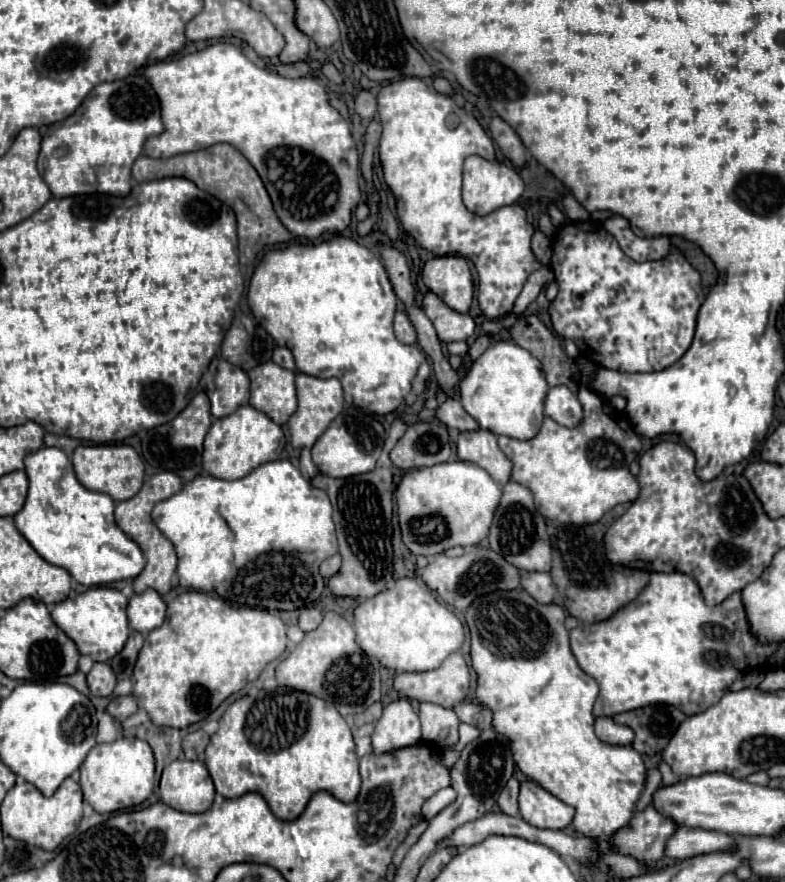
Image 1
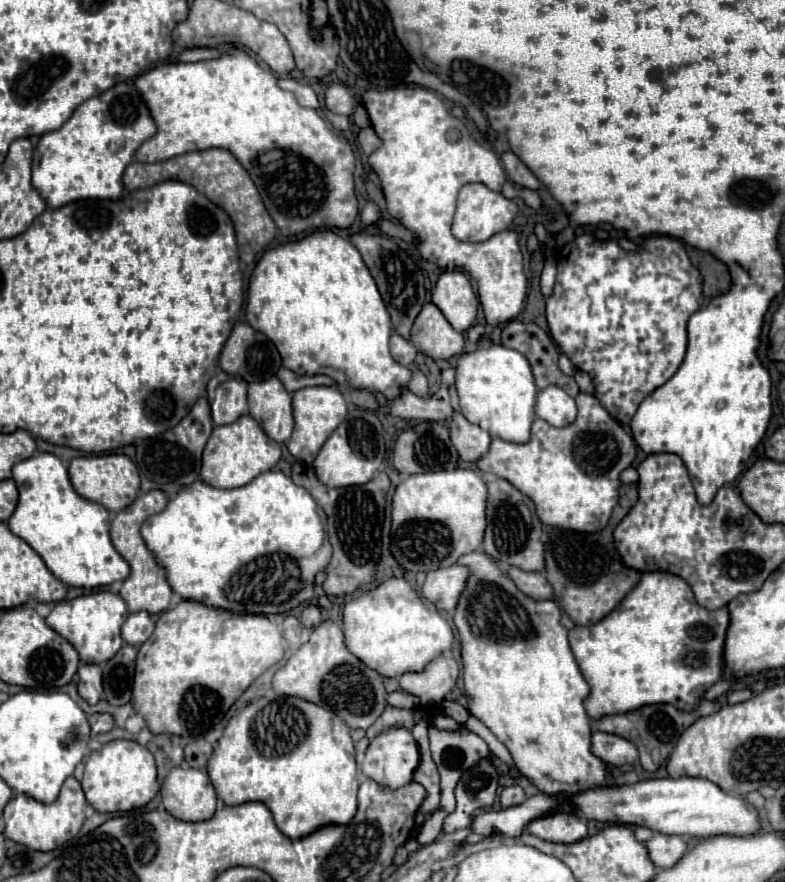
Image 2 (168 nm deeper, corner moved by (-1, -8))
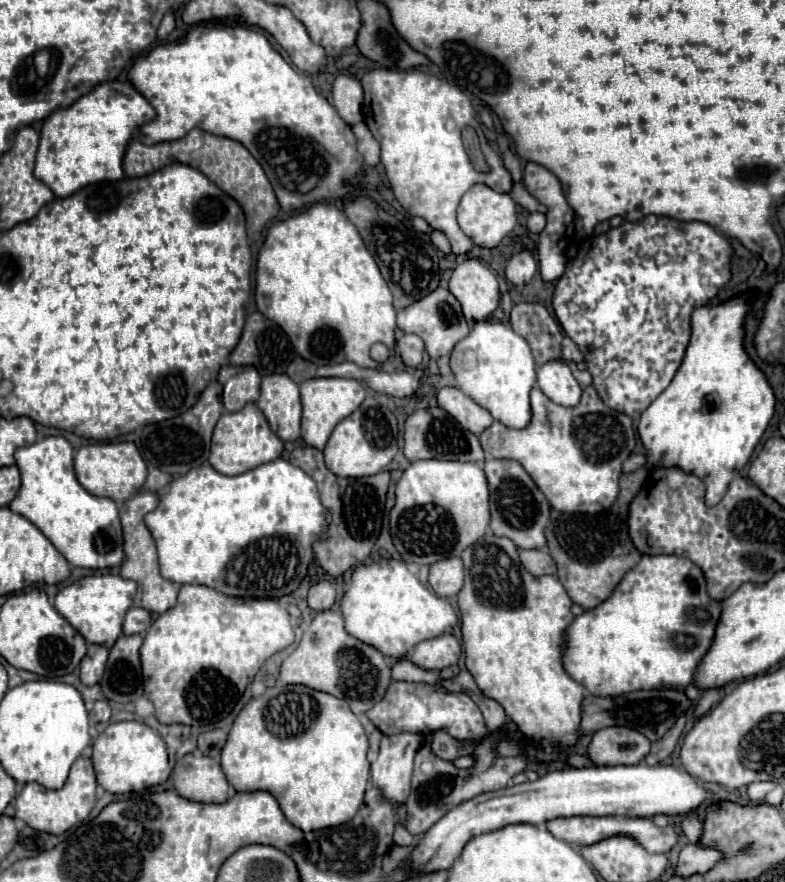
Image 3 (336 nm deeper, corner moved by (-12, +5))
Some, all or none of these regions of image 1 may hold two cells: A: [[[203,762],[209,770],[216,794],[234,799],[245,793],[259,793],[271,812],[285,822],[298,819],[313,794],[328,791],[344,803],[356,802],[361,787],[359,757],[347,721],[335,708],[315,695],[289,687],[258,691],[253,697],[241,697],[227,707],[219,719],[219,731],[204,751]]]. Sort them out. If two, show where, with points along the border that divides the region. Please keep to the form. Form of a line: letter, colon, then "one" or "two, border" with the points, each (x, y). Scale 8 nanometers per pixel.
A: one

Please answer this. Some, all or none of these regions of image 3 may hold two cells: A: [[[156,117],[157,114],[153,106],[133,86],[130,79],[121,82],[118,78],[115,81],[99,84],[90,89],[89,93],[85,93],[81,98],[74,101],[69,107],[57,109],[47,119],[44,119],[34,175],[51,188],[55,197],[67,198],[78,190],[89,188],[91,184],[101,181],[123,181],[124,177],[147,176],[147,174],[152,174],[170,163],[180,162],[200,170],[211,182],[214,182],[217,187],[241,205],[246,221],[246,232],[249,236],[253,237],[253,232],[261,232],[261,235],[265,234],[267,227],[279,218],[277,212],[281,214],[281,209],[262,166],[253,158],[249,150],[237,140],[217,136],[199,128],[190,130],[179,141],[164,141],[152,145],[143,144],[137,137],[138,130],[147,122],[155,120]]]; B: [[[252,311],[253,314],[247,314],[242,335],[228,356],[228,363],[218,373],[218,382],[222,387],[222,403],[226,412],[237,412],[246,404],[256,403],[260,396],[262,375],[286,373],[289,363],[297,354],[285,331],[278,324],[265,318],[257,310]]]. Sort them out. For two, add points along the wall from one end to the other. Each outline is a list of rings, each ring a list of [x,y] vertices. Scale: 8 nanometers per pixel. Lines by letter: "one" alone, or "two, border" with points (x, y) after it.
A: two, border (136, 136), (127, 144), (122, 157), (122, 169), (126, 176)
B: two, border (228, 363), (237, 366), (253, 366), (261, 375)

